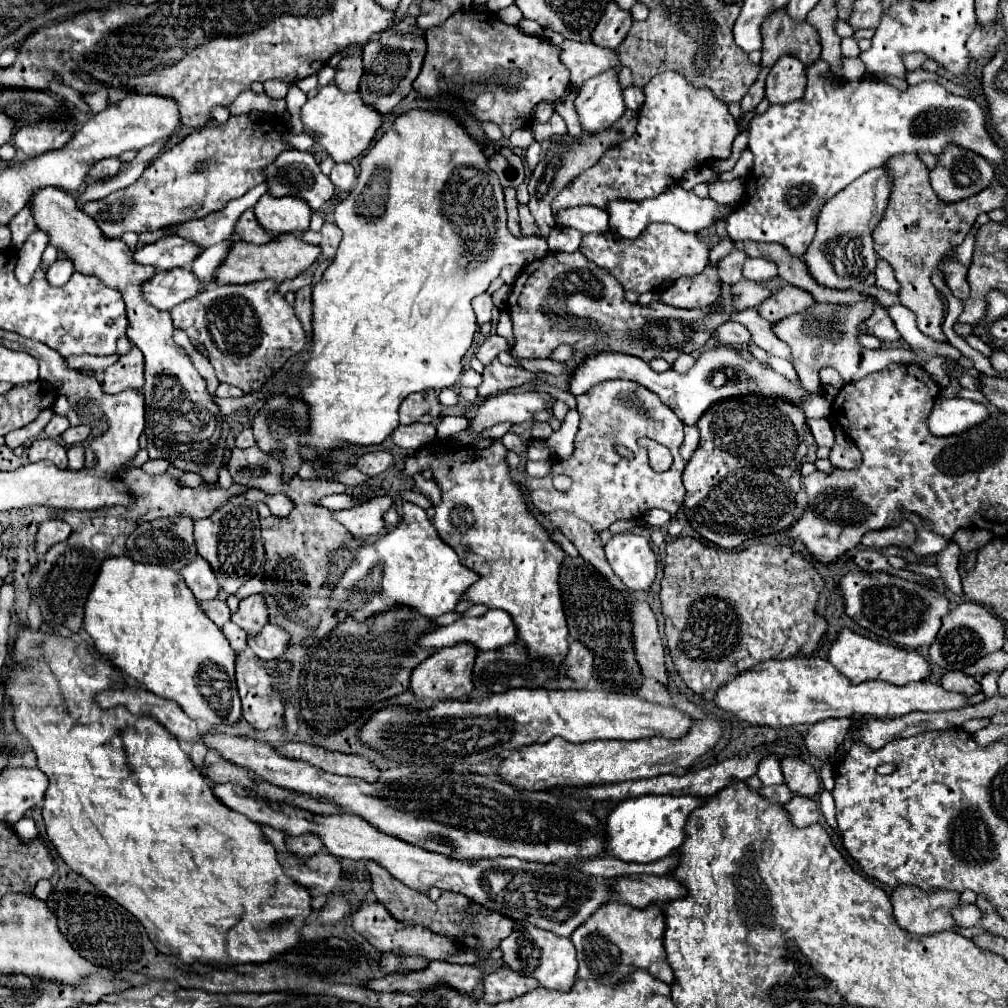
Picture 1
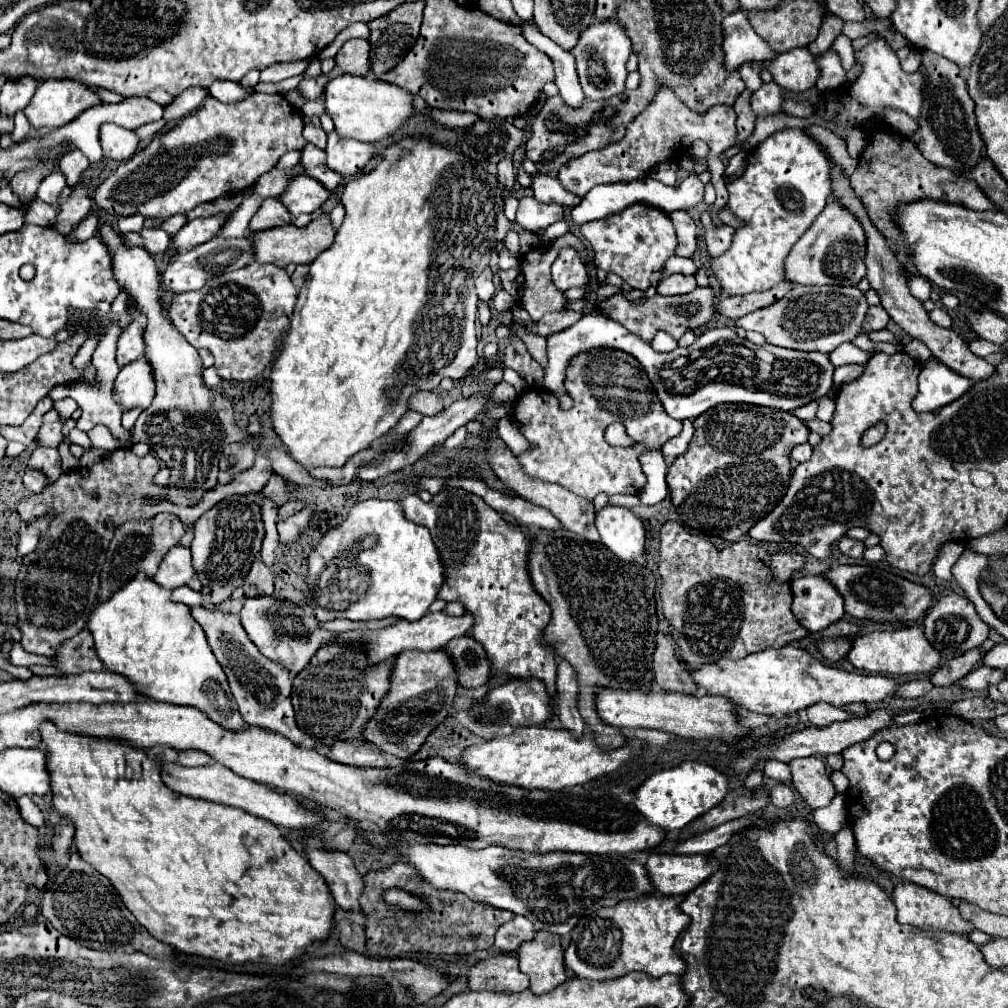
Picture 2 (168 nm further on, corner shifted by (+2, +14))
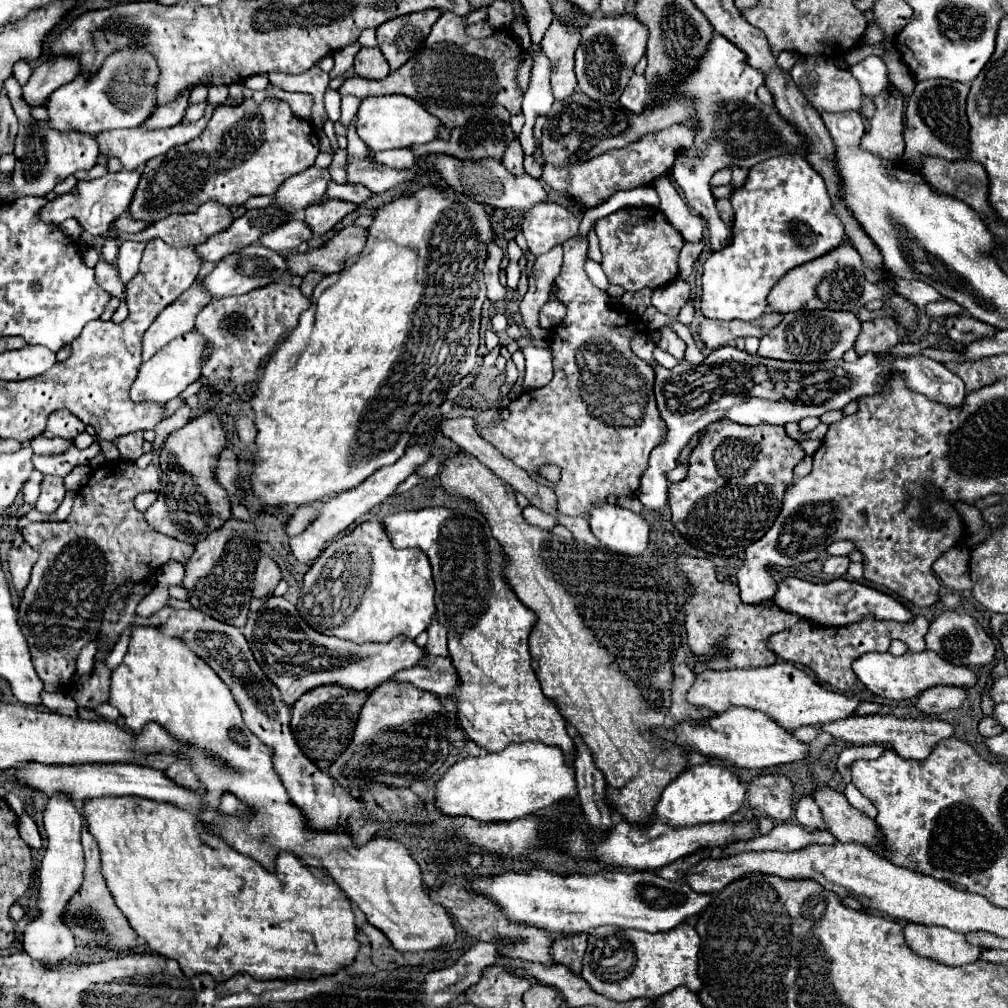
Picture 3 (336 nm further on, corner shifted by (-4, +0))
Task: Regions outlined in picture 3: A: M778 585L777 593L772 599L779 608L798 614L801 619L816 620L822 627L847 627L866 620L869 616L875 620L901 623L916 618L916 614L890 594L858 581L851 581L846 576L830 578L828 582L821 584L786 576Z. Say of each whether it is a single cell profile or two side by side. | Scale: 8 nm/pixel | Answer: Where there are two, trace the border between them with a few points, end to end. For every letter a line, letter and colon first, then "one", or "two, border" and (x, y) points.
A: one

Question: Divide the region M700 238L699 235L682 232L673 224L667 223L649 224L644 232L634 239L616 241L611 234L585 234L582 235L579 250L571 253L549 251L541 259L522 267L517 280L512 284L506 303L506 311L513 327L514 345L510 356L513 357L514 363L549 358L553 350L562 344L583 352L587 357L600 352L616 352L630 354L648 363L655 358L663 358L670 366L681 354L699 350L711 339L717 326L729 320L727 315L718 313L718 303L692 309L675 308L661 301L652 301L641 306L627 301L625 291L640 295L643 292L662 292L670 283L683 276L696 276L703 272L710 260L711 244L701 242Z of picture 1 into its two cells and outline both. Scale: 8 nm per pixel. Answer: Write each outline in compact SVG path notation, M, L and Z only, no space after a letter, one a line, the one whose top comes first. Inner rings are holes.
M667 223L649 224L641 232L641 235L634 239L621 239L616 241L611 234L600 236L599 234L585 234L582 235L579 251L587 260L591 260L598 268L604 268L609 274L612 274L626 291L633 291L637 294L643 292L662 292L665 291L670 283L676 282L683 276L696 276L703 272L704 268L710 260L711 244L705 244L699 240L701 236L691 233L685 233Z
M579 250L571 253L549 251L541 259L522 267L506 303L513 327L514 345L510 356L514 363L549 358L557 346L567 344L587 357L600 352L616 352L630 354L648 363L655 358L663 358L672 366L681 354L692 353L704 346L717 326L729 320L727 315L718 313L718 303L692 309L675 308L661 301L641 306L627 301L625 291L612 274L598 268Z

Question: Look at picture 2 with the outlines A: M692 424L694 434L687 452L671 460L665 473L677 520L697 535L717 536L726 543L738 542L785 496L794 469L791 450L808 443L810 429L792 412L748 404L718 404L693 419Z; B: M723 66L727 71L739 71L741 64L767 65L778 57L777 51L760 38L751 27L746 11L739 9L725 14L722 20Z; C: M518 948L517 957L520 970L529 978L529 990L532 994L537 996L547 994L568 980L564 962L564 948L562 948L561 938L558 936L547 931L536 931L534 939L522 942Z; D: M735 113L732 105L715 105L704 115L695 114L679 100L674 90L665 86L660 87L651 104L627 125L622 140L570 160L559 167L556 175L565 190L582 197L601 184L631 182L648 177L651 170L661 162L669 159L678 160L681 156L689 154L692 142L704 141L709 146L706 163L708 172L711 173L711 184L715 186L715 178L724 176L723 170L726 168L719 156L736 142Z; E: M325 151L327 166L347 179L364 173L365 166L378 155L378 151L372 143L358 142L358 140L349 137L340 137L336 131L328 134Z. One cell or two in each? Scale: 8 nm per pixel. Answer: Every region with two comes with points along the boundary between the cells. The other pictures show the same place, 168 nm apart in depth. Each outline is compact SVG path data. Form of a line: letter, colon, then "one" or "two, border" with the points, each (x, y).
A: one
B: one
C: one
D: one
E: one

